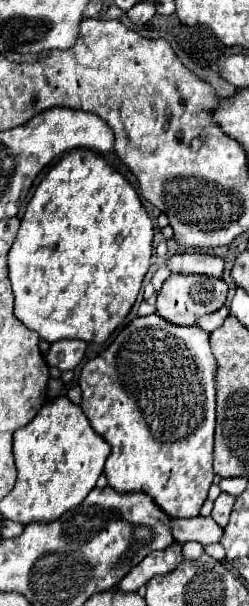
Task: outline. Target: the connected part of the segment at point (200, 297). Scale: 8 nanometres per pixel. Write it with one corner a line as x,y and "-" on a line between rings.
171,275
159,295
157,295
157,315
167,319
173,325
195,325
201,317
215,313
225,305
227,299
227,283
217,277
207,275

